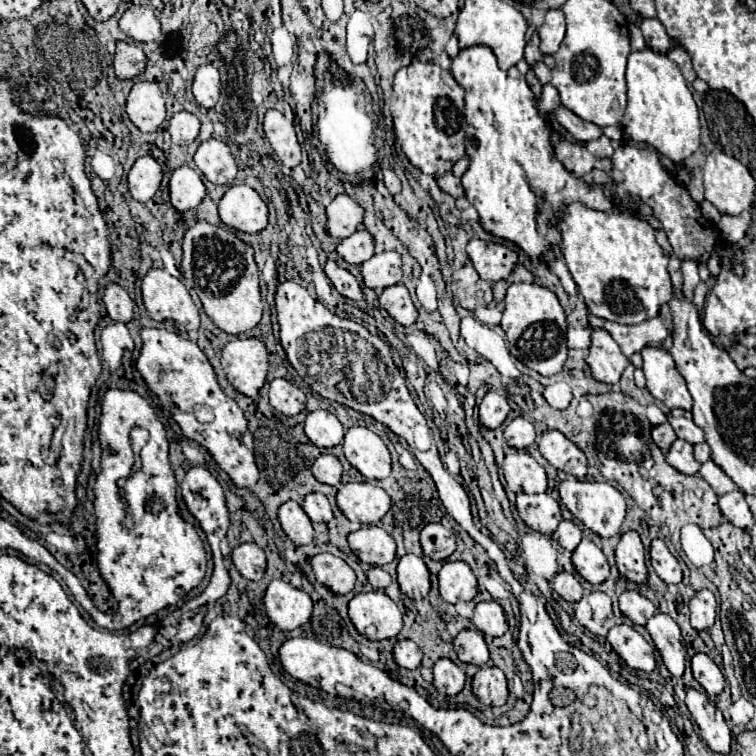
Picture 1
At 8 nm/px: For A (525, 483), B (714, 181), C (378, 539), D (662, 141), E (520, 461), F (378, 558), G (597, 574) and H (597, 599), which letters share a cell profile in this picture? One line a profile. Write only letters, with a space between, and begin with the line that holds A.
A E
B
C F
D
G
H

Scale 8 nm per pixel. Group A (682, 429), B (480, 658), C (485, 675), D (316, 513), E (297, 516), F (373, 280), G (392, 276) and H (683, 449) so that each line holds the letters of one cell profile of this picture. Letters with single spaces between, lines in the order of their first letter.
A
B
C
D
E
F G
H

